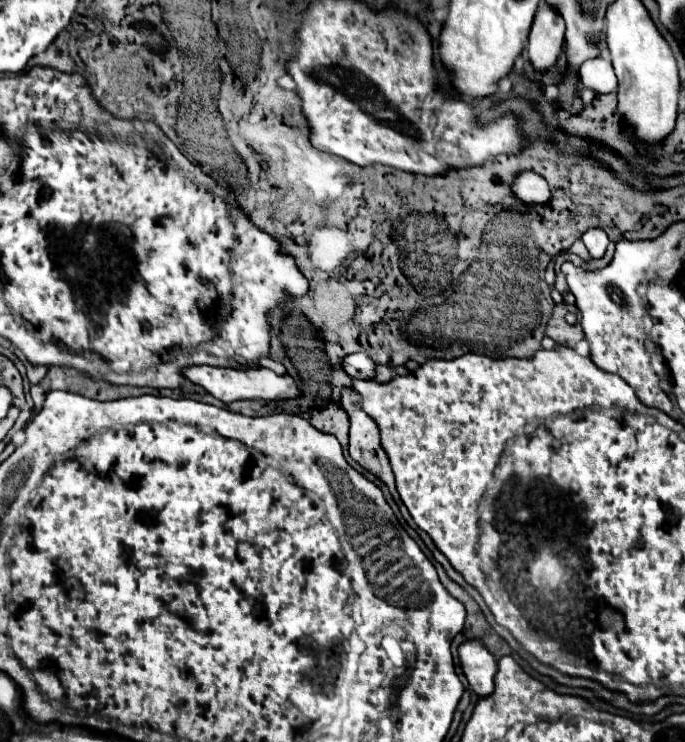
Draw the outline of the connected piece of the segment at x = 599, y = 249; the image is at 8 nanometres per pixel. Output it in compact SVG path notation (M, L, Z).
M589 228L581 238L583 238L591 258L601 258L605 254L609 240L607 240L607 232L603 232L601 228Z

